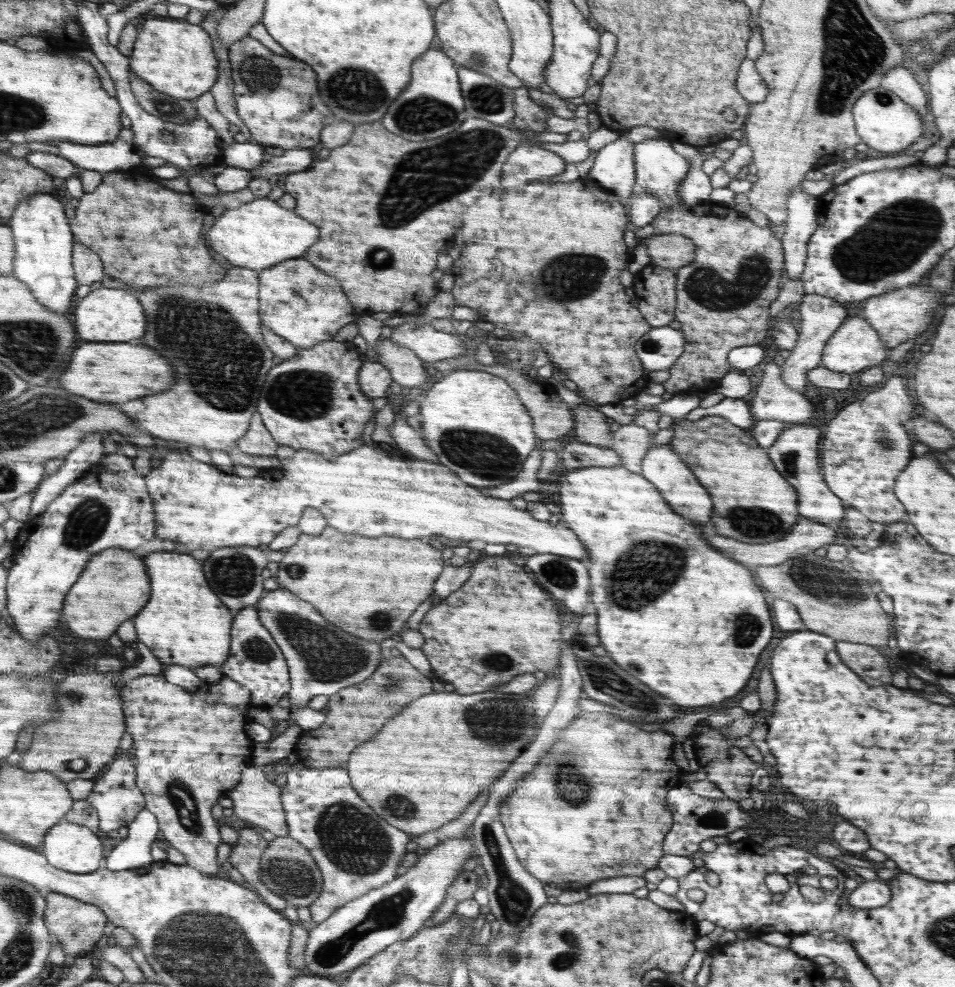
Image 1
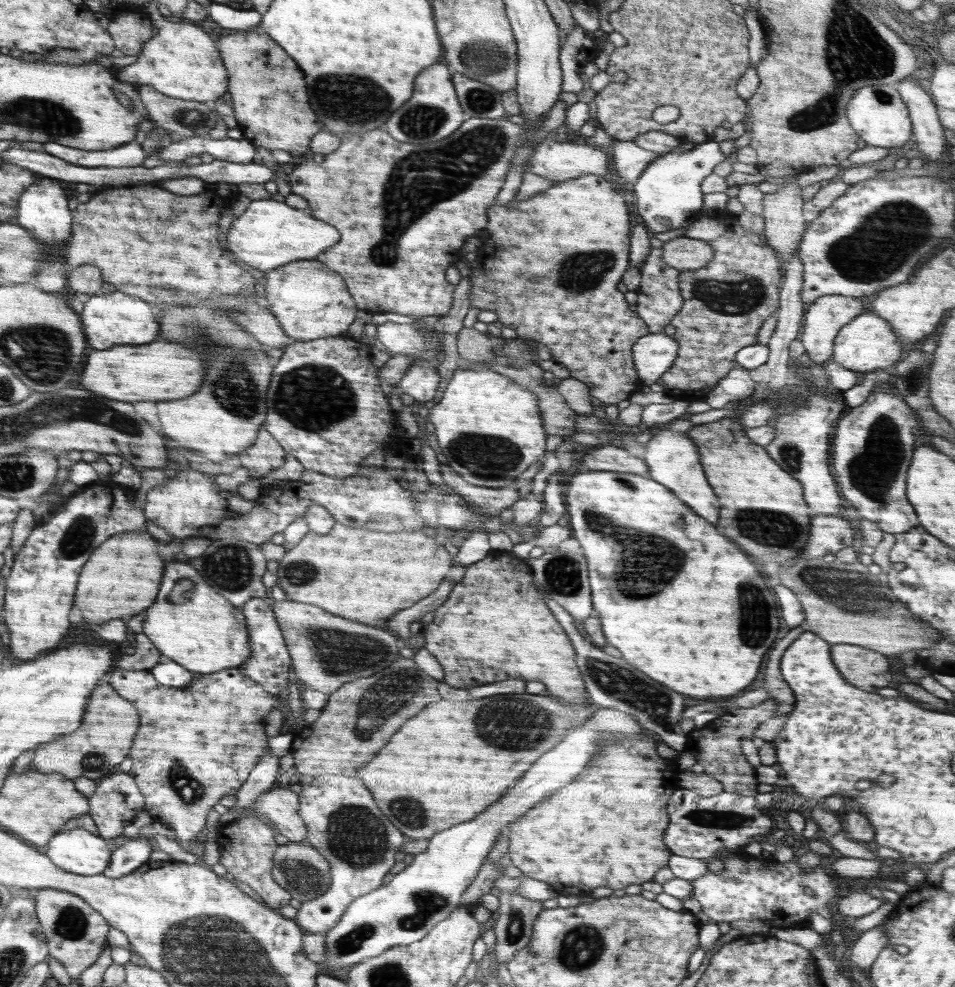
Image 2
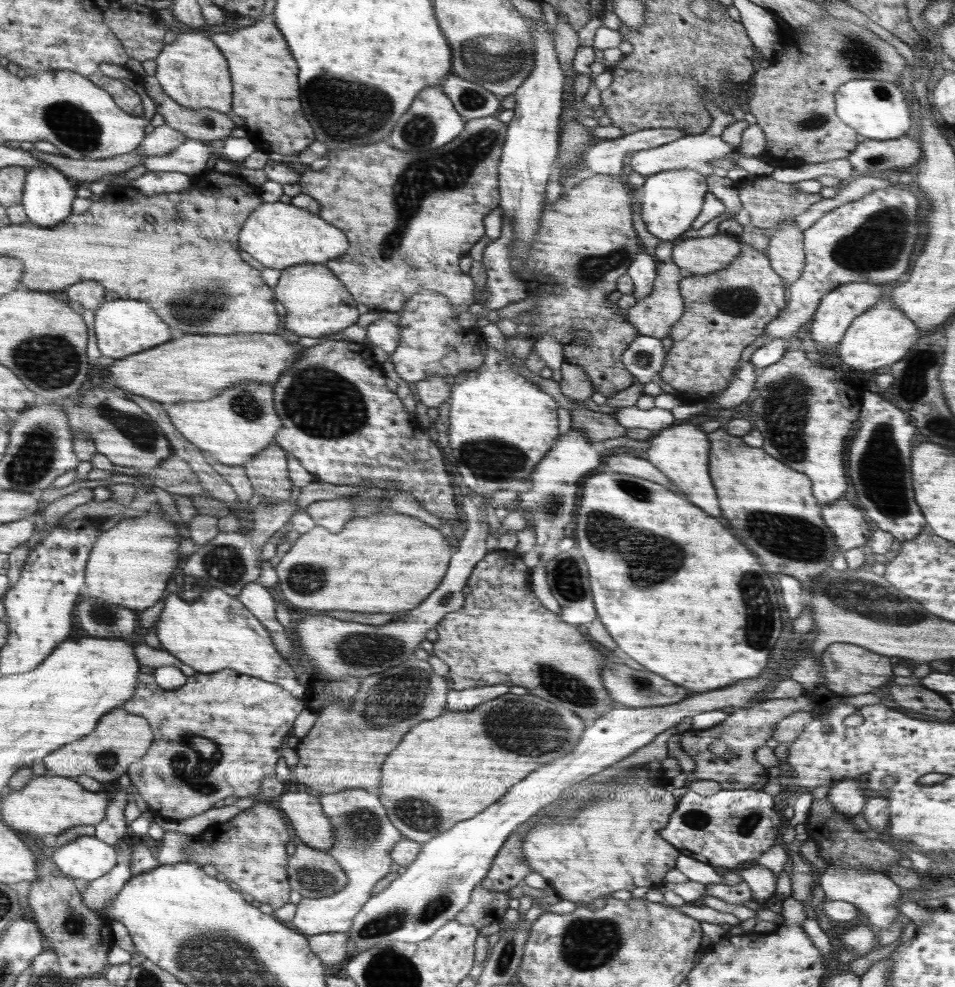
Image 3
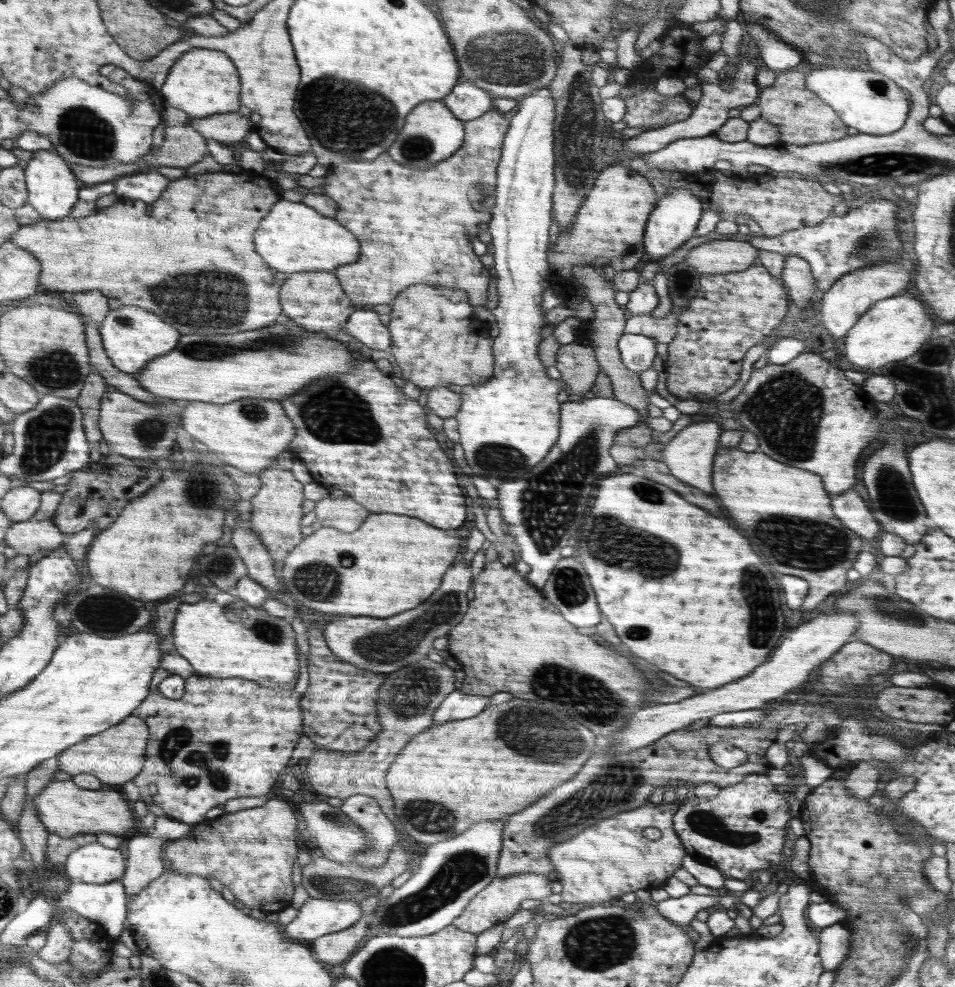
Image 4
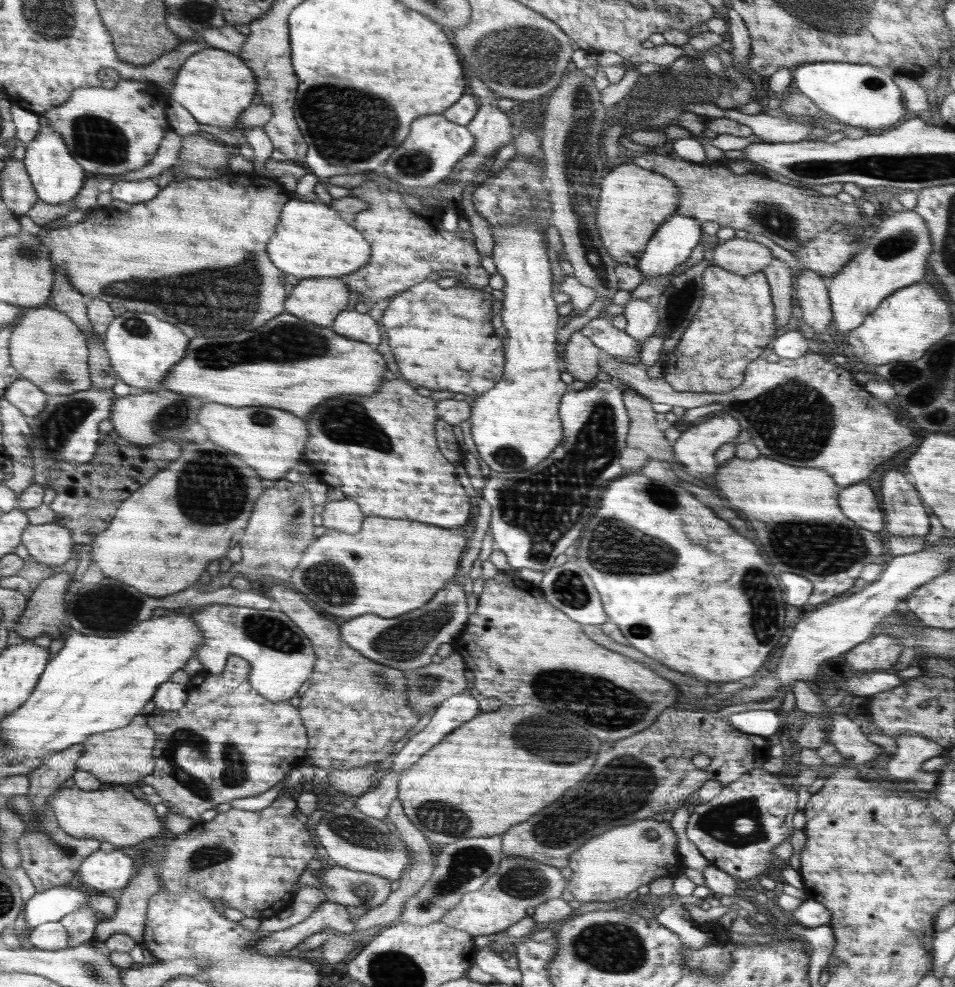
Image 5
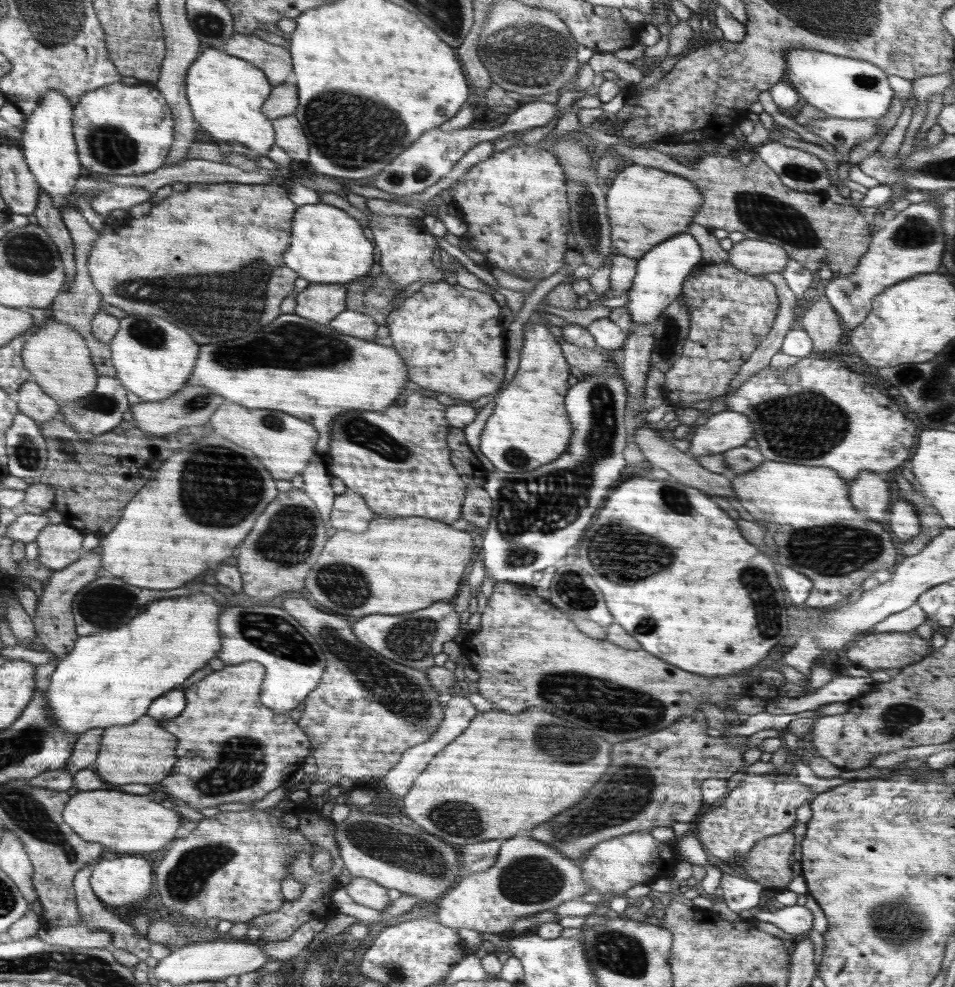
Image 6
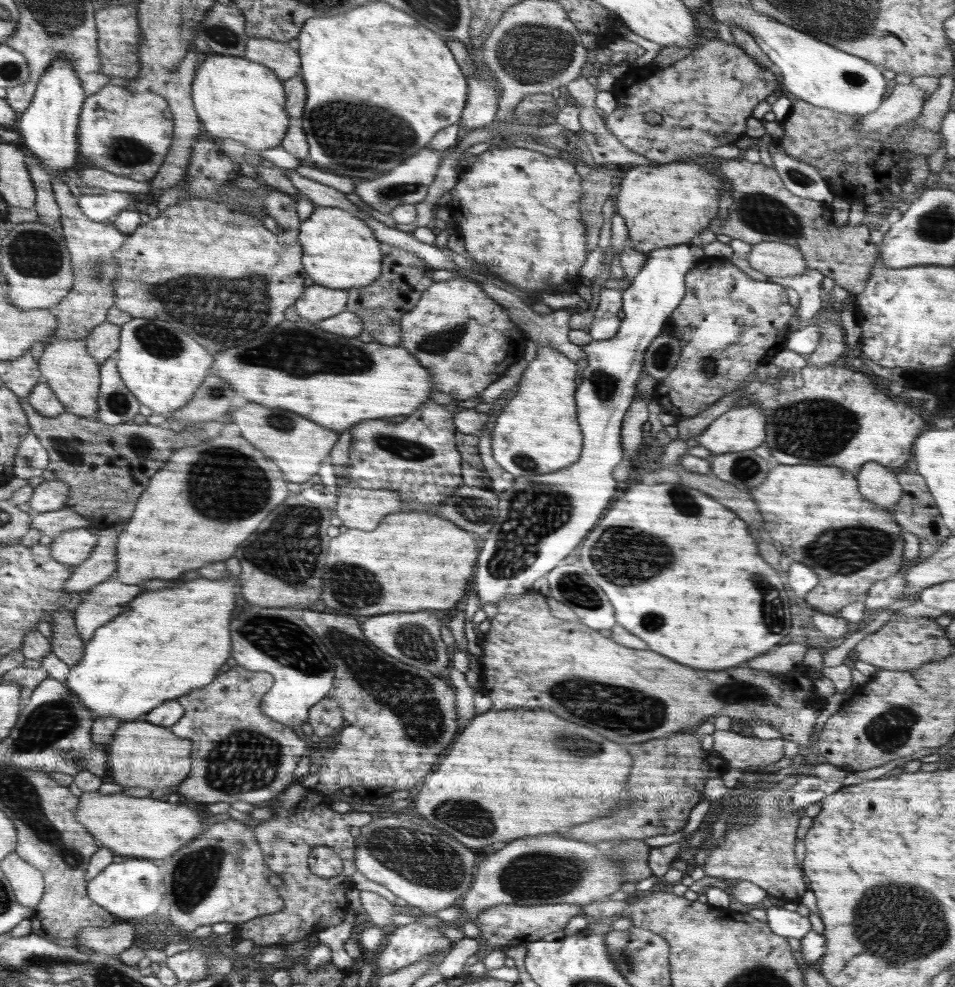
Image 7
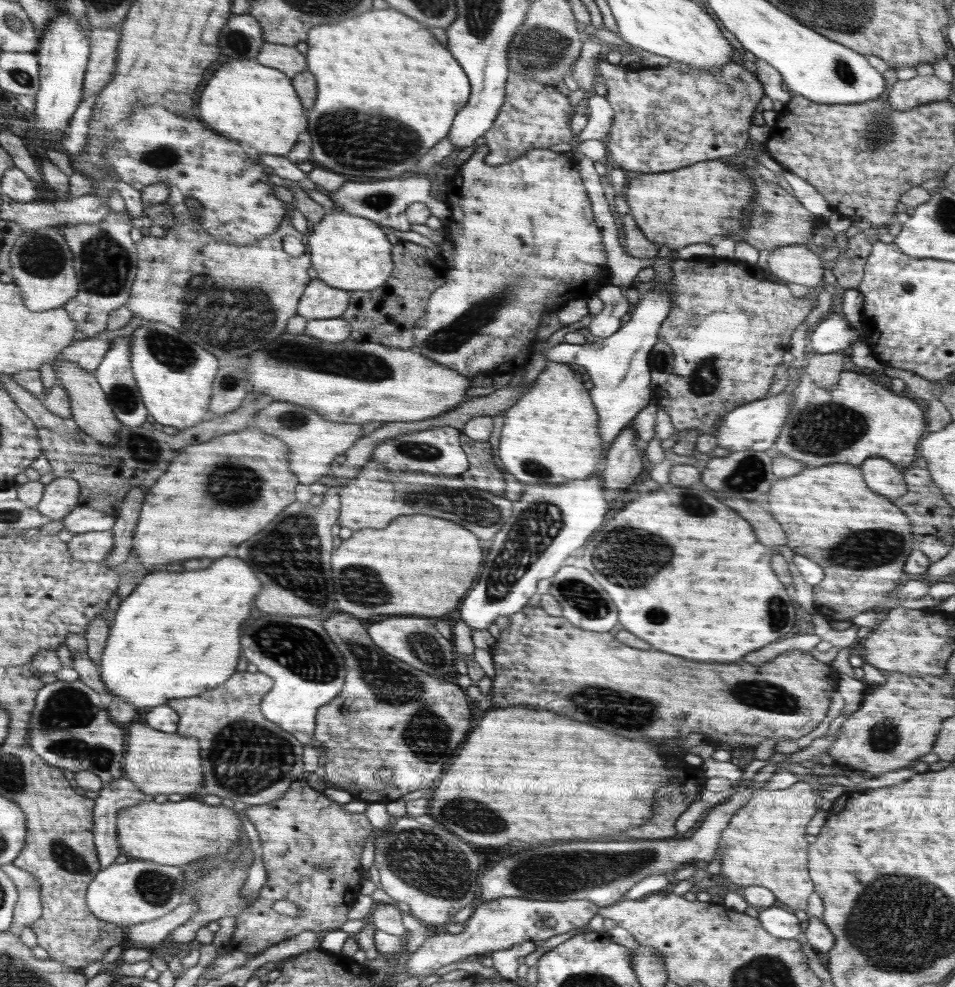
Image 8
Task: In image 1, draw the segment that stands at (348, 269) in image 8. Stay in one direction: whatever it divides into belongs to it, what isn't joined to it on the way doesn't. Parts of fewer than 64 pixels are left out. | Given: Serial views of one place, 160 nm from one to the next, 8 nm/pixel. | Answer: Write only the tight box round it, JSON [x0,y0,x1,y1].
[205,197,320,272]

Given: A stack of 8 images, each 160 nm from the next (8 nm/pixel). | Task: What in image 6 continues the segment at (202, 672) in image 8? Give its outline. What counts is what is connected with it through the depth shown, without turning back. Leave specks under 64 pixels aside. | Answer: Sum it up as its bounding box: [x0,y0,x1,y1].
[44,594,223,735]

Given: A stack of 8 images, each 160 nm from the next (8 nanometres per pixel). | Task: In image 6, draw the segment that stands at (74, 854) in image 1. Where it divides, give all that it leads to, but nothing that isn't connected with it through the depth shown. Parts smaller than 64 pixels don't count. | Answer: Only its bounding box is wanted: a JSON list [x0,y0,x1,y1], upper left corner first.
[90,856,152,909]

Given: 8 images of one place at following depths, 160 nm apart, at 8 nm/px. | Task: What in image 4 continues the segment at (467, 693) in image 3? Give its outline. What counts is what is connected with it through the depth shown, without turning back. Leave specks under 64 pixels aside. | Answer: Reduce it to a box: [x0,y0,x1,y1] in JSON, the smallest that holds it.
[433,687,490,724]

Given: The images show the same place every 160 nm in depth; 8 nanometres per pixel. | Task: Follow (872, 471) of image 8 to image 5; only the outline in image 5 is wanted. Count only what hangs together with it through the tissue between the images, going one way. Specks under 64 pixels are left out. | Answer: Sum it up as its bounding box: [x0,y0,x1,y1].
[838,481,885,532]

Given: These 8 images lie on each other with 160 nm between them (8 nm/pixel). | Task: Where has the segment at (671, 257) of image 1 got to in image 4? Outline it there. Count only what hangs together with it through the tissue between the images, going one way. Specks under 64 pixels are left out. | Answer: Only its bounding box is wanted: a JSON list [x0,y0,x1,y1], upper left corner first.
[684,240,759,274]

